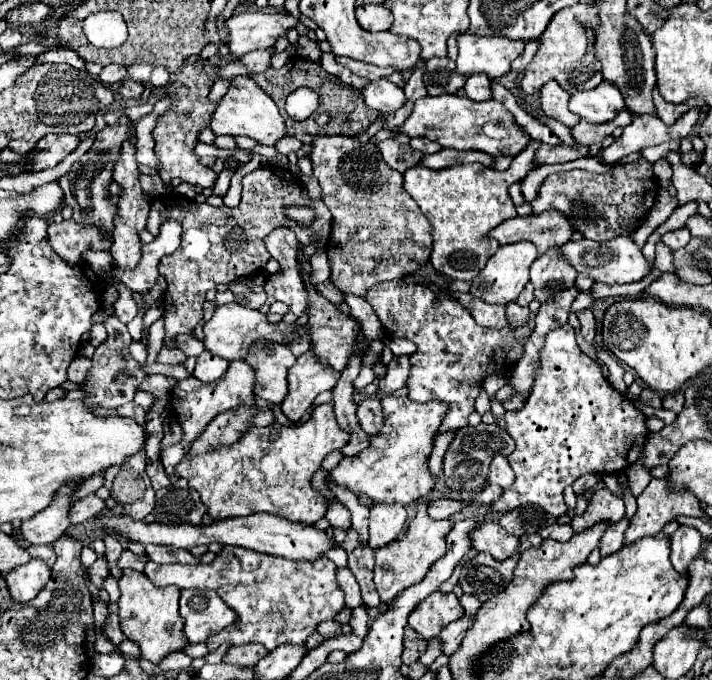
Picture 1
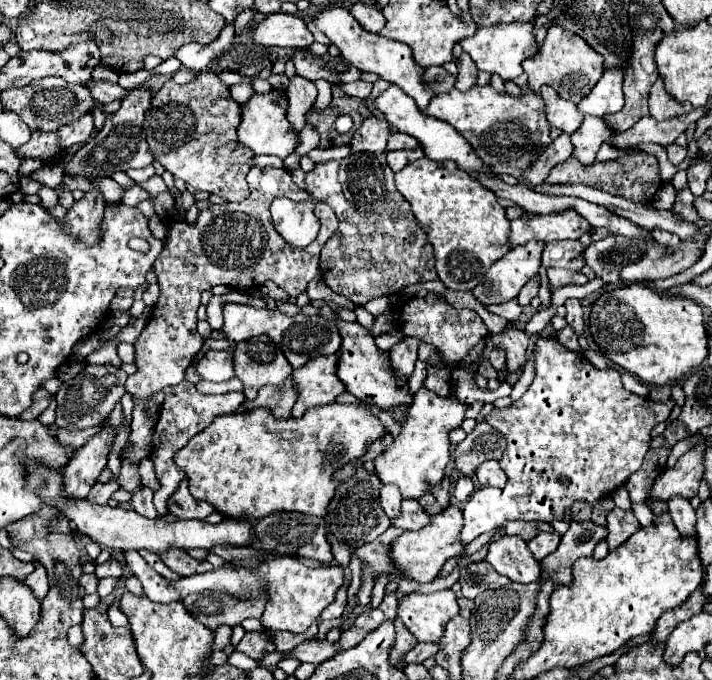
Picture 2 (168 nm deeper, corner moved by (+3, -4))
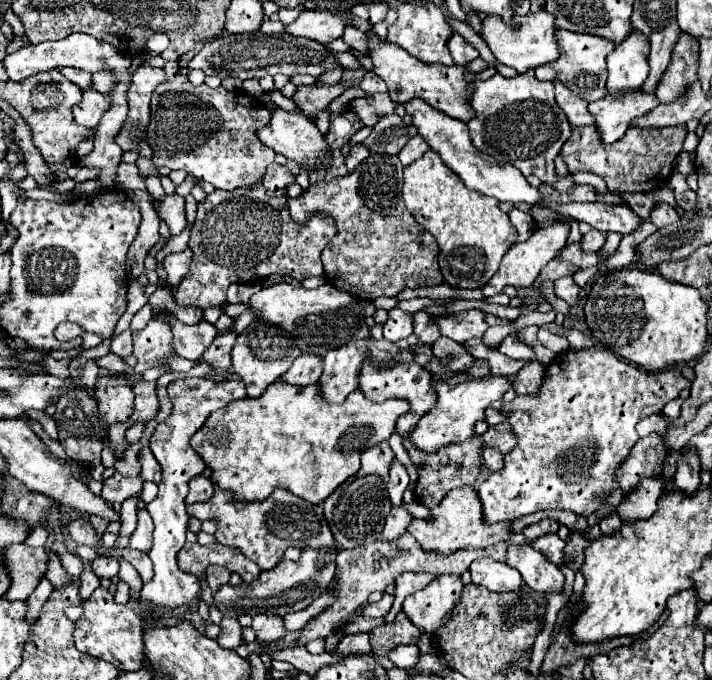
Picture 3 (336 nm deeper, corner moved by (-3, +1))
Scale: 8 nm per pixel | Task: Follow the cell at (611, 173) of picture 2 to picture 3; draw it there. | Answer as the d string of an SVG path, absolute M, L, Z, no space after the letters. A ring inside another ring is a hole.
M597 125L573 127L571 137L561 149L561 157L567 163L569 171L589 171L605 179L607 187L613 191L653 191L673 173L673 161L683 151L683 141L687 137L687 125L677 127L631 127L623 139L611 145L603 145L597 133Z

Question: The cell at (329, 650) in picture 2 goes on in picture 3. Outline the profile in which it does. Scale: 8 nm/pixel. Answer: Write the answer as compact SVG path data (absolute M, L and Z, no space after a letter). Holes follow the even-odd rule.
M355 633L355 635L345 635L339 645L337 651L339 655L351 655L351 653L371 653L371 643L369 643L369 635L367 633Z

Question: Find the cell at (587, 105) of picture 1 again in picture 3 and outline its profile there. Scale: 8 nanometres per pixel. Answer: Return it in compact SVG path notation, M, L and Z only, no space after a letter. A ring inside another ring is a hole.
M631 31L631 35L607 55L607 87L613 93L641 87L649 75L649 39L641 31Z

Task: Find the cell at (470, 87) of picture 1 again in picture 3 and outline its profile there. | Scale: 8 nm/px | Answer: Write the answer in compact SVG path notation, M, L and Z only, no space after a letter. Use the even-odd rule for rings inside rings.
M453 31L453 35L449 37L447 47L449 47L455 63L459 63L459 65L465 65L467 61L473 61L479 57L479 51L471 43L467 43L457 31Z

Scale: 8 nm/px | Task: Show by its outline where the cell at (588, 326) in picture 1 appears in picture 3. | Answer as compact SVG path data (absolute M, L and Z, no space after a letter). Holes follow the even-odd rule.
M561 277L555 281L555 295L575 307L579 297L579 285L573 281L573 277Z

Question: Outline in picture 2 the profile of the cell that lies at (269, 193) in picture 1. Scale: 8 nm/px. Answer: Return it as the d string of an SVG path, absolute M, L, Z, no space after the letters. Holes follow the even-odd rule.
M251 168L247 174L251 196L239 204L231 202L225 206L211 206L199 212L199 218L189 224L187 220L169 218L167 220L167 244L157 256L153 270L161 288L161 296L153 308L153 320L143 328L135 342L135 364L139 372L129 376L125 388L133 396L133 422L131 422L131 450L127 450L119 484L127 492L135 492L141 486L137 466L141 458L151 452L151 436L155 420L147 416L145 404L153 400L157 392L167 386L179 384L185 378L185 368L191 364L193 356L201 350L203 338L197 332L197 308L201 304L201 292L217 284L227 284L235 290L247 290L273 280L289 296L299 296L309 280L319 276L319 252L337 228L337 218L325 202L317 202L315 216L321 220L319 236L313 246L297 248L287 244L271 224L269 206L275 198L287 196L289 200L311 200L309 192L303 192L285 168Z

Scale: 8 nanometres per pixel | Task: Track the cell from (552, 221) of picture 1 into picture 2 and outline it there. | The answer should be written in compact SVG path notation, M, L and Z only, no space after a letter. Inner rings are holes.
M565 210L559 214L527 214L521 220L511 222L511 232L507 244L511 248L521 246L529 240L551 242L551 240L577 240L585 232L591 232L589 222L575 210Z

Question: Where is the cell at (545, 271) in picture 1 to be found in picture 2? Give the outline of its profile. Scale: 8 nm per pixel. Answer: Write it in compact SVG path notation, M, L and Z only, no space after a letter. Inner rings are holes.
M579 240L551 242L543 250L541 270L549 270L549 268L567 268L573 272L581 270L585 266L581 252L583 252L583 244Z

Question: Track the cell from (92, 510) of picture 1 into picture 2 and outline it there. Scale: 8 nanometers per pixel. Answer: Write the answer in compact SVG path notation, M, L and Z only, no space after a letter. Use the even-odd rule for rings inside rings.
M113 478L111 482L107 482L107 484L97 482L97 484L91 488L87 500L89 500L91 504L107 504L109 498L111 498L111 494L113 494L117 488L119 488L119 482L117 482L115 478Z

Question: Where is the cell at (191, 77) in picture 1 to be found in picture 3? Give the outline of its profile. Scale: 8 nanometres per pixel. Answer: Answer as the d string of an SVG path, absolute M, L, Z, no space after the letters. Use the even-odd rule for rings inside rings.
M179 73L173 79L161 83L153 91L151 123L147 127L147 143L153 149L153 163L157 167L165 165L171 171L183 169L195 179L207 181L217 189L233 191L237 187L245 187L245 185L253 185L261 181L267 171L267 165L273 163L275 151L271 151L257 139L257 131L267 127L269 123L271 123L271 111L259 99L253 99L253 105L251 105L251 97L245 93L241 95L239 91L227 91L223 87L211 89L205 83L195 87L187 79L187 75Z

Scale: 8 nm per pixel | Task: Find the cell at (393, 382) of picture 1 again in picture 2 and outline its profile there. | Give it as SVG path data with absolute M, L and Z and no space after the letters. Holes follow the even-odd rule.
M405 338L403 342L397 342L389 350L391 370L395 372L397 378L409 378L413 374L415 360L417 360L417 348L419 348L419 340Z

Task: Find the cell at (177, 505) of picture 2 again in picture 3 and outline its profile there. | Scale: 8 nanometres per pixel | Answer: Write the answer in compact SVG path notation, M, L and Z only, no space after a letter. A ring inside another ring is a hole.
M199 475L199 477L193 477L193 479L189 481L189 495L187 495L185 503L191 505L191 503L207 501L211 495L213 495L213 483L211 483L207 477Z

